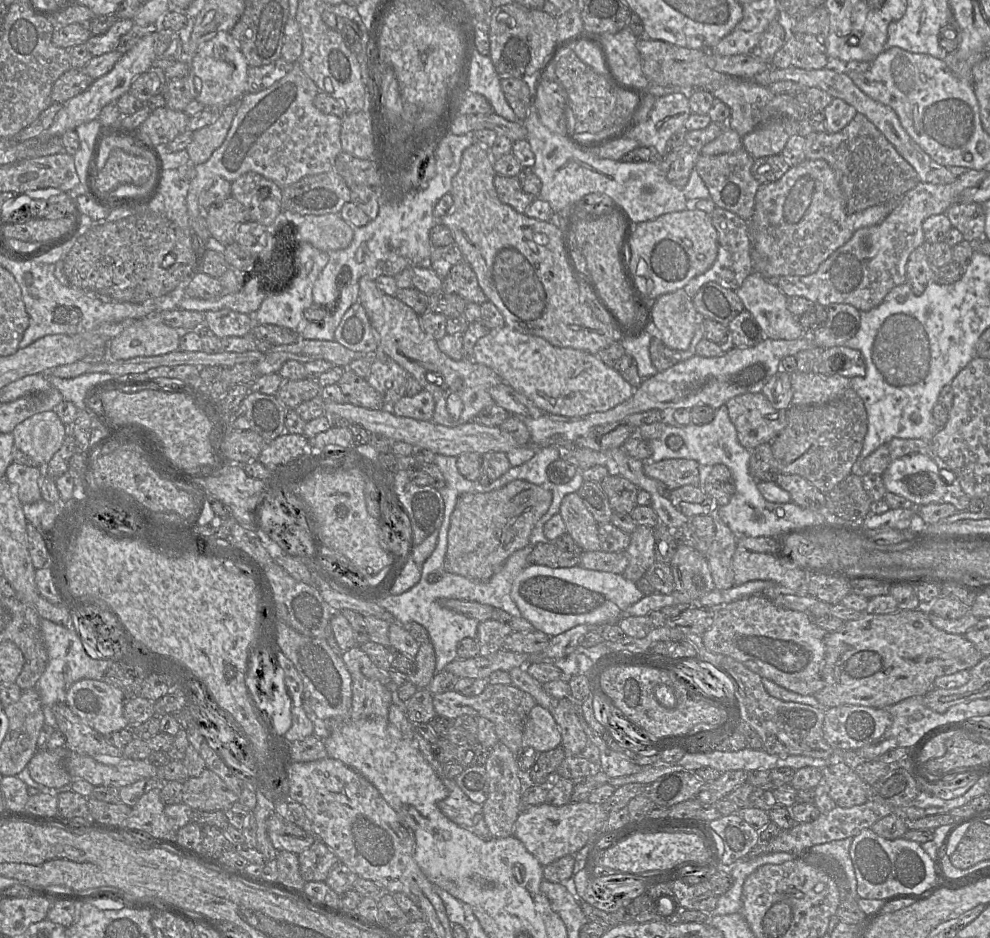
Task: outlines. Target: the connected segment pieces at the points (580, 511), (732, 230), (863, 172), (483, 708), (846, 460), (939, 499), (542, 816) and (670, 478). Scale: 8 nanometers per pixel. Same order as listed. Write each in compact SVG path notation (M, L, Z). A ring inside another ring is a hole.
M578 493L566 495L561 503L561 515L568 534L578 548L584 551L601 551L599 524L585 506Z
M717 206L711 213L711 220L718 234L717 258L706 272L692 278L683 288L691 299L708 282L715 282L723 288L736 291L753 272L750 256L751 238L749 234L749 223L736 214Z
M863 114L855 117L839 132L812 132L805 138L804 153L808 160L824 160L836 174L847 213L853 214L869 207L884 204L890 199L900 199L906 192L913 189L919 182L917 172L897 152L895 147Z
M488 683L484 690L475 696L465 696L455 690L433 695L433 707L436 714L449 720L453 720L461 715L487 718L492 722L498 740L513 753L516 753L524 746L524 724L535 704L537 703L533 696L512 684Z
M847 388L823 405L790 406L786 410L786 427L771 442L775 471L799 475L827 495L850 473L867 433L867 411L862 399Z
M894 438L888 443L890 464L882 474L887 492L900 495L913 503L913 507L920 507L930 503L949 503L957 511L967 511L970 497L962 490L961 485L949 466L931 450L928 442L921 439Z
M588 800L569 802L562 806L546 802L524 806L514 823L513 835L544 867L563 856L578 852L591 841L593 834L601 829L607 815L608 812L602 804L591 803Z
M665 459L658 462L644 461L646 476L665 483L671 490L685 485L699 486L703 480L704 469L695 460Z

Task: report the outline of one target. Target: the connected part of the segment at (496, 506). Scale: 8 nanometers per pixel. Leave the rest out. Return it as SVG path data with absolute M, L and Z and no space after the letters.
M514 480L490 492L462 494L450 517L445 569L473 581L487 581L516 551L529 544L536 523L552 502L550 485Z

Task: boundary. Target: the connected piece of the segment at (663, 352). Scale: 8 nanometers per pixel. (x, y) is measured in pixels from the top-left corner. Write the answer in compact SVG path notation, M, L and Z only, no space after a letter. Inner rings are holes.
M700 318L700 322L697 324L697 329L689 348L685 351L672 350L664 345L655 326L655 332L652 334L649 346L650 358L653 366L658 372L663 372L677 363L690 359L696 355L696 346L703 338L703 328Z

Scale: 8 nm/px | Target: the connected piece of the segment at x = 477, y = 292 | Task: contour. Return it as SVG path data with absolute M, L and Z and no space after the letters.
M464 259L453 266L443 279L442 290L449 294L460 295L467 302L474 302L479 305L488 300L479 286L475 272Z

